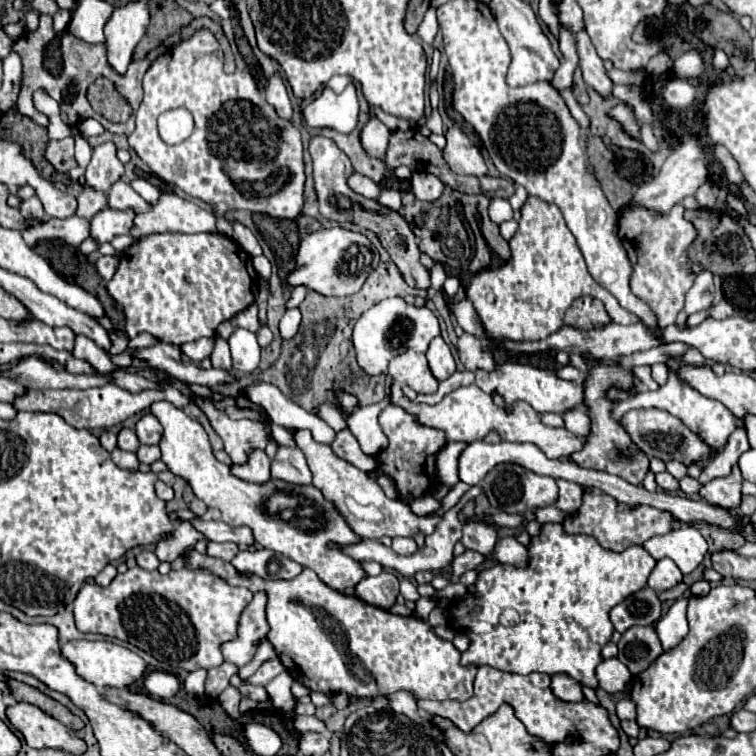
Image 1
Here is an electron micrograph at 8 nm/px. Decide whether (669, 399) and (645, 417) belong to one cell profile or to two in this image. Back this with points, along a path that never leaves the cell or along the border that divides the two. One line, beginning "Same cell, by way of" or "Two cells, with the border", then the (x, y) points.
Two cells, with the border (619, 419), (622, 419), (624, 414), (633, 409), (661, 408), (680, 418), (692, 432), (697, 432), (698, 436), (701, 436), (702, 440), (705, 441)

